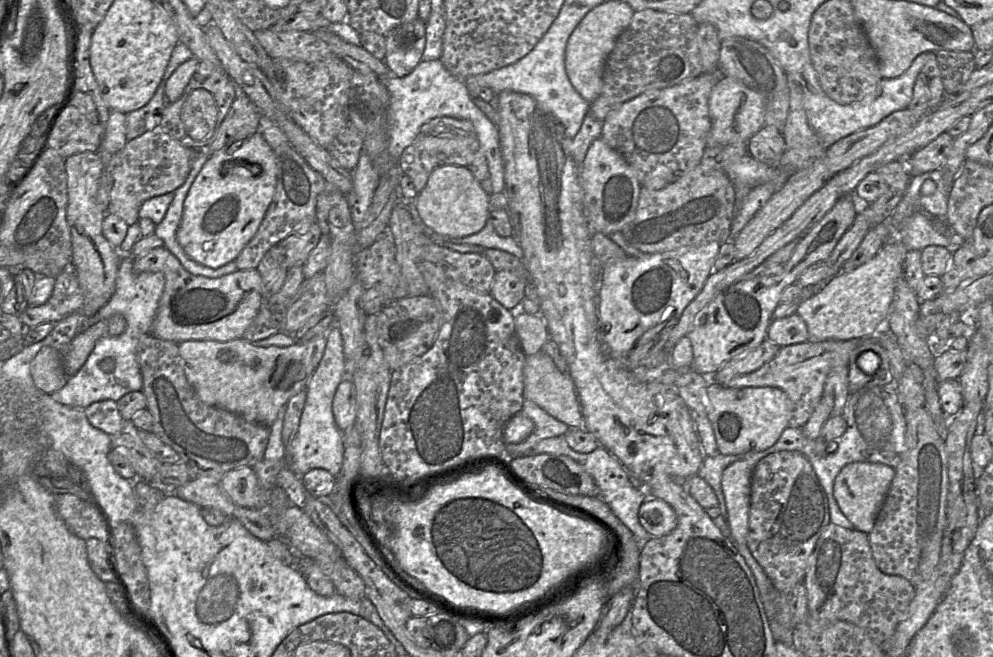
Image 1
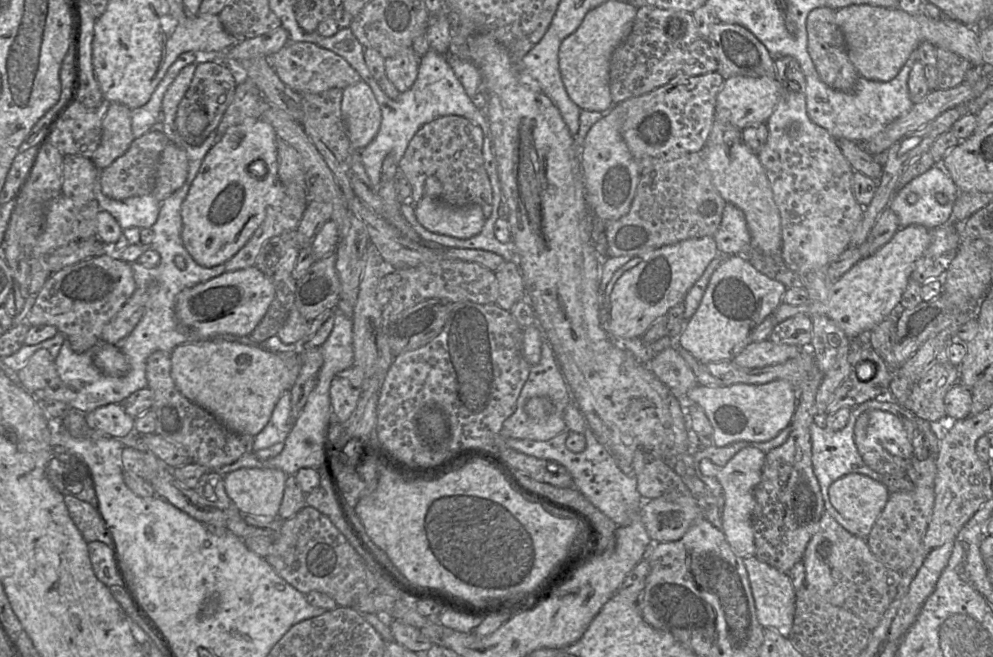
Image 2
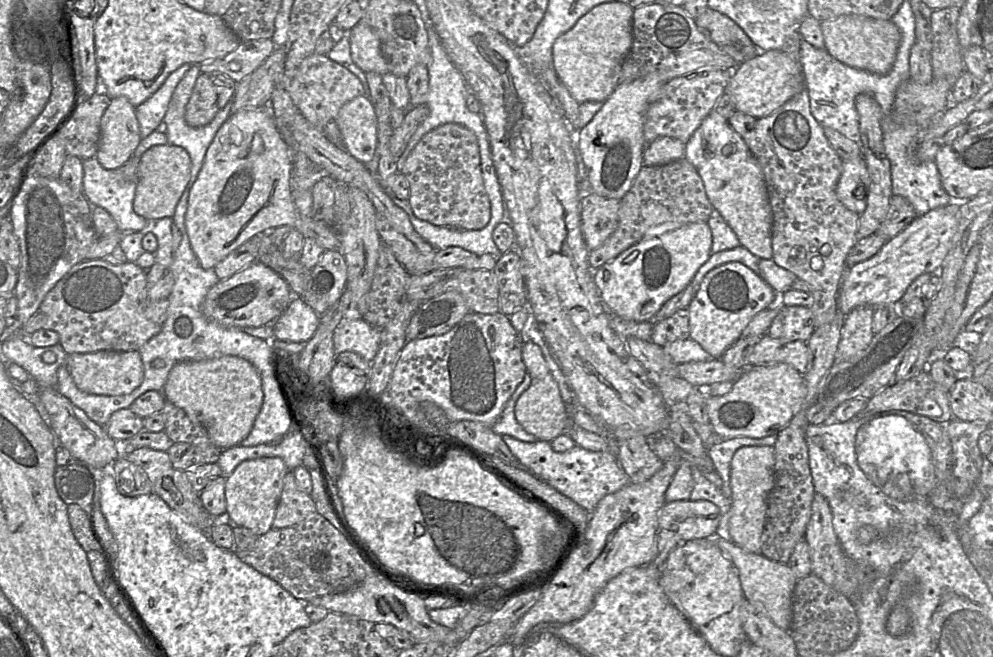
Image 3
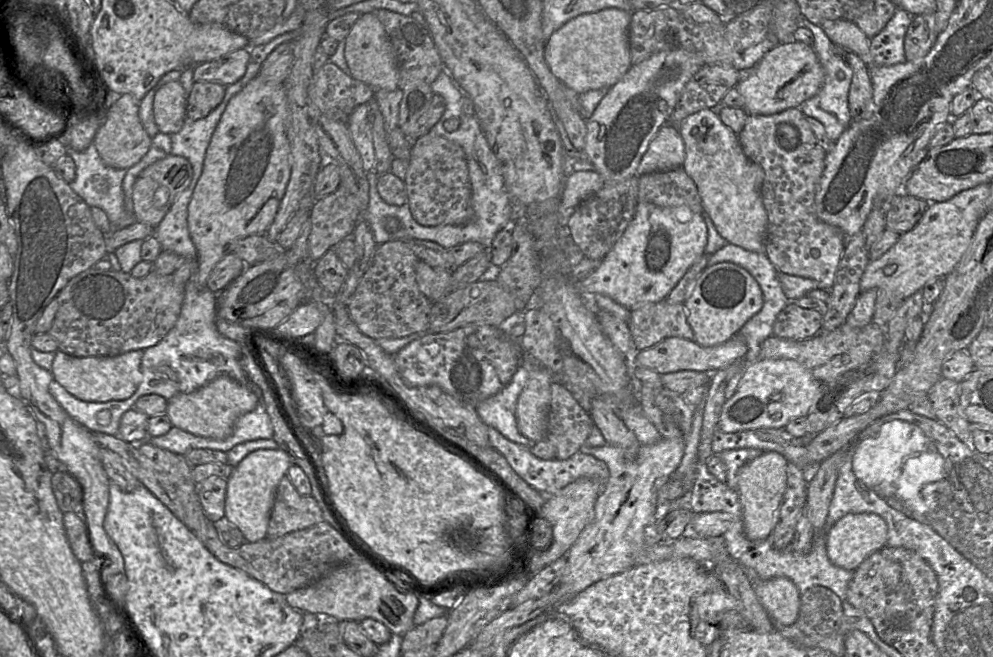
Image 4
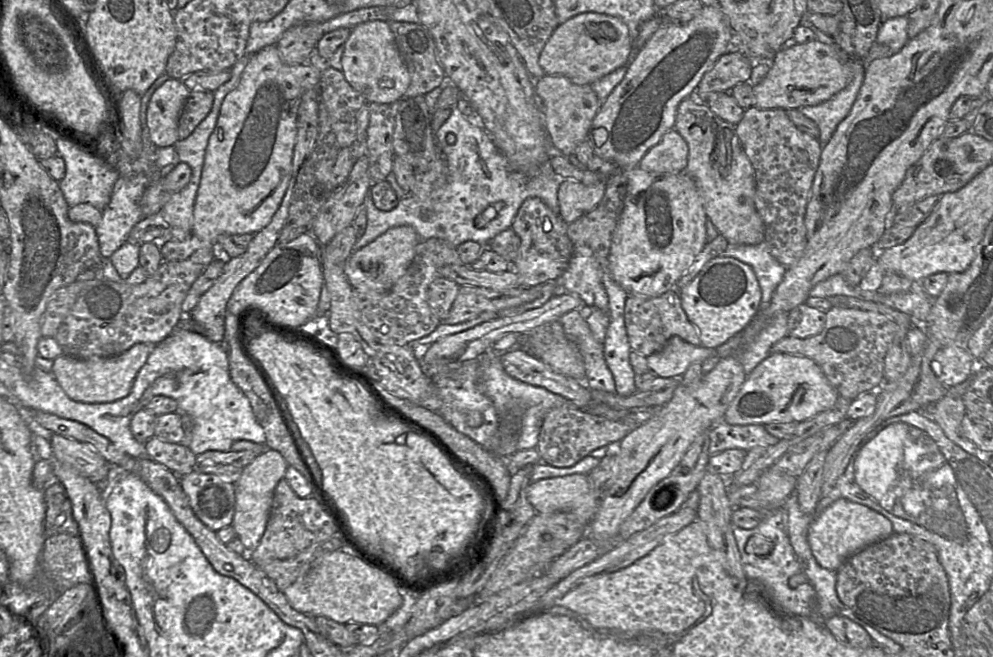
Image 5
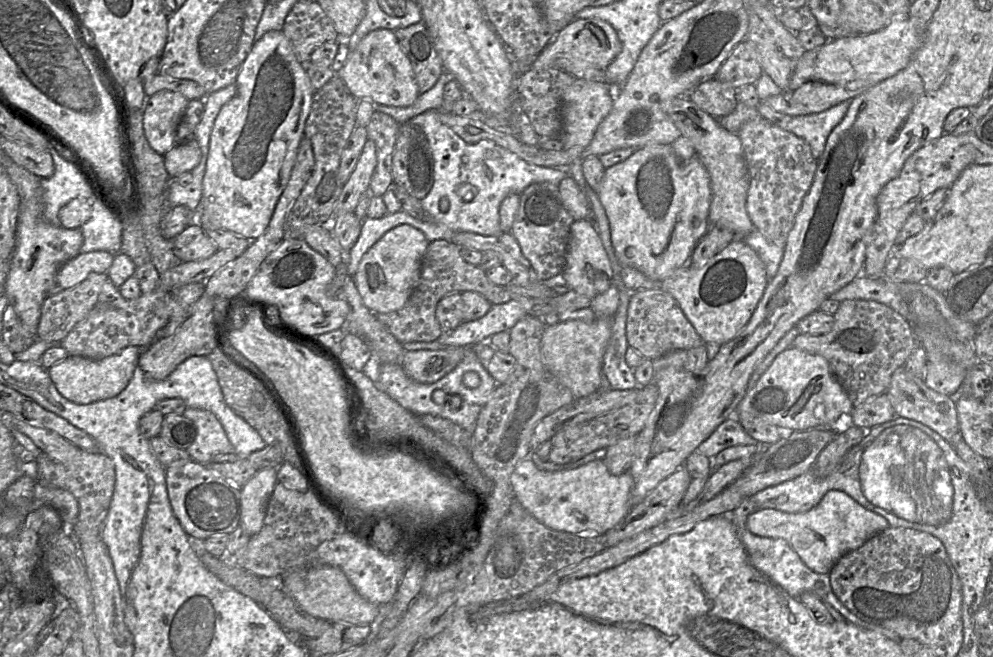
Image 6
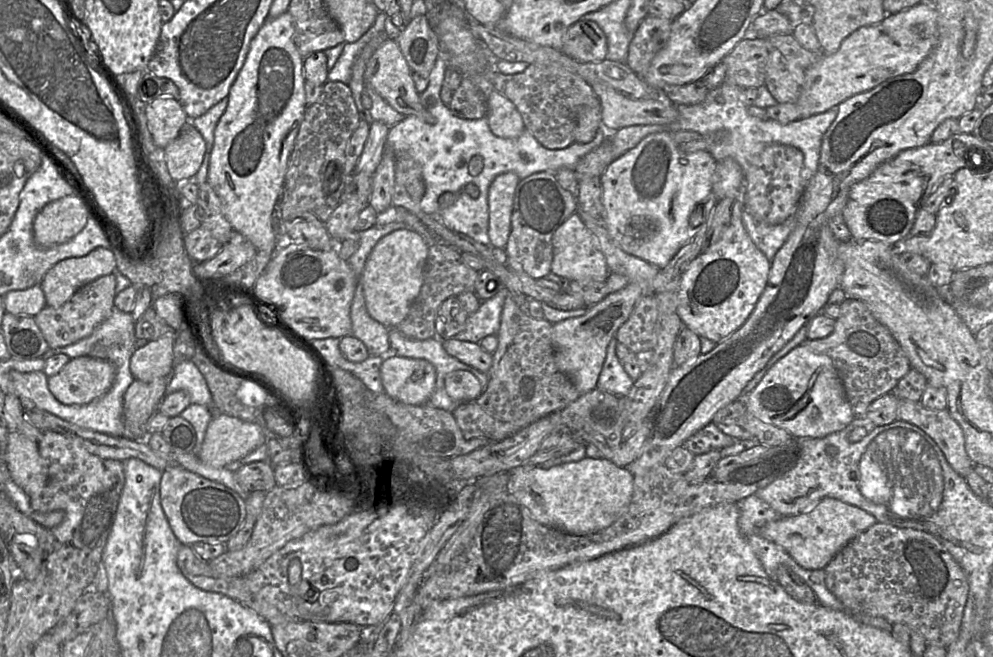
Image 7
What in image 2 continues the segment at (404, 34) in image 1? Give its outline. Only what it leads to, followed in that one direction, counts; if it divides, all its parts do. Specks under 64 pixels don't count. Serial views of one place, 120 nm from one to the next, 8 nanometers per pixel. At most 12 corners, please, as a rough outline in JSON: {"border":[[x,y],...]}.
{"border":[[412,47],[385,59],[385,74],[403,93],[414,84],[420,58]]}

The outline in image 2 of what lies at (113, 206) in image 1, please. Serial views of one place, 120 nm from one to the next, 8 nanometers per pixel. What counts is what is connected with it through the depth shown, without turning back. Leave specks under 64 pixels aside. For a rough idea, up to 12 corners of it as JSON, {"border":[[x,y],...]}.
{"border":[[152,129],[100,170],[115,200],[152,194],[169,142]]}

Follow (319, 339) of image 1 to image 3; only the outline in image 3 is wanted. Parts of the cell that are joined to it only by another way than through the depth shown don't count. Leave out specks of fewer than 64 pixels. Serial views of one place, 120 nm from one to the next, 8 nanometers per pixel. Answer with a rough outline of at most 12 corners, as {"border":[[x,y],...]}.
{"border":[[232,355],[178,362],[164,390],[221,450],[249,435],[262,382]]}

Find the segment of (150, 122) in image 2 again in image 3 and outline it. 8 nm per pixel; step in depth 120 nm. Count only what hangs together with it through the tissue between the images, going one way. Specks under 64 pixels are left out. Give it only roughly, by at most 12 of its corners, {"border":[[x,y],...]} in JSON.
{"border":[[192,64],[172,72],[135,107],[141,138],[163,122],[172,94]]}

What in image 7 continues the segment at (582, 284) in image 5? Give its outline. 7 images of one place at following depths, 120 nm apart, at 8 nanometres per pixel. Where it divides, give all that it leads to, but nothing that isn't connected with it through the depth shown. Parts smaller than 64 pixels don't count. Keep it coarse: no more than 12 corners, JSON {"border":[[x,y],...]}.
{"border":[[574,213],[552,238],[551,273],[606,282],[596,237]]}

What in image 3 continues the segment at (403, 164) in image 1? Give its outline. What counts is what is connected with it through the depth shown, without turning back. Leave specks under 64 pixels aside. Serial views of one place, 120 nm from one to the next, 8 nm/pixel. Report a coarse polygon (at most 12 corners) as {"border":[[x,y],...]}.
{"border":[[446,123],[400,173],[418,219],[482,229],[491,209],[478,140]]}

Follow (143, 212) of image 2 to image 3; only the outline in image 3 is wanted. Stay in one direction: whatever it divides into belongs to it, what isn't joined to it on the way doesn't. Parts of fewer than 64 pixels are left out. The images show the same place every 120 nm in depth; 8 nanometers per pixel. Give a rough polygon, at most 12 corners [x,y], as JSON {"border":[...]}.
{"border":[[96,157],[82,161],[83,194],[122,233],[149,231],[135,213],[136,180]]}

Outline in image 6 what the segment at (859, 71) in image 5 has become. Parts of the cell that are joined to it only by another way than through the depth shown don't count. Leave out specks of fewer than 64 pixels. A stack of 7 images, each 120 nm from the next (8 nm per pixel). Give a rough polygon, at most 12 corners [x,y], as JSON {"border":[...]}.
{"border":[[851,100],[808,115],[782,128],[806,141],[819,159],[831,131]]}

